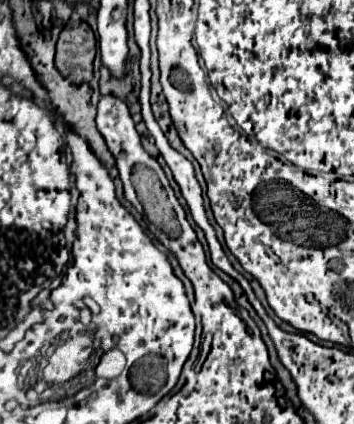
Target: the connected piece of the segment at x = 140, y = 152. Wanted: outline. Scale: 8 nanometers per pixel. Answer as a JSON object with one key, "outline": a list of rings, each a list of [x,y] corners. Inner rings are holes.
{"outline":[[[108,94],[108,96],[100,96],[100,102],[98,102],[98,114],[96,114],[96,128],[102,132],[110,152],[114,154],[116,158],[116,166],[120,170],[120,176],[122,176],[122,182],[128,182],[130,180],[130,170],[134,164],[146,164],[150,166],[154,172],[158,172],[158,176],[162,176],[162,168],[158,166],[156,158],[152,158],[144,148],[142,148],[142,142],[140,142],[140,134],[136,132],[136,126],[134,126],[134,120],[130,116],[130,110],[126,106],[124,100],[120,100],[118,96],[114,94]]]}

